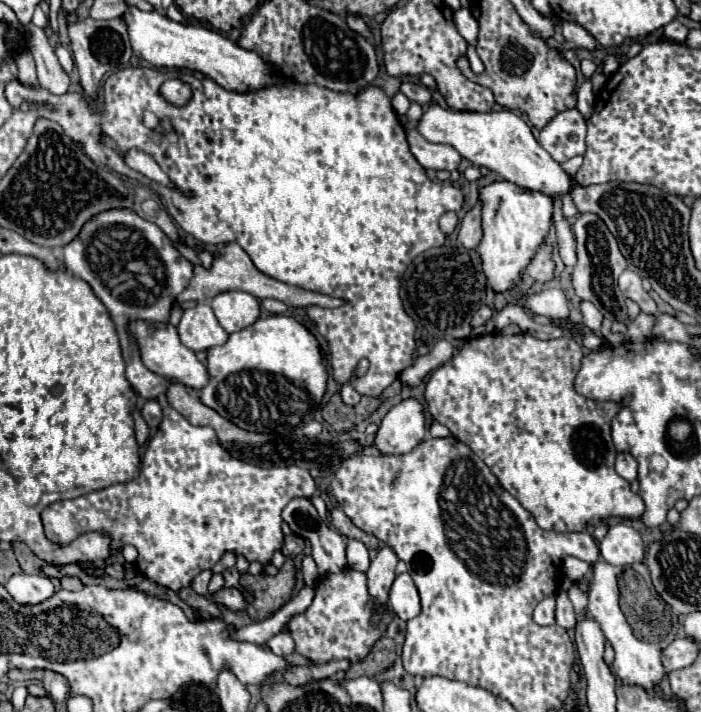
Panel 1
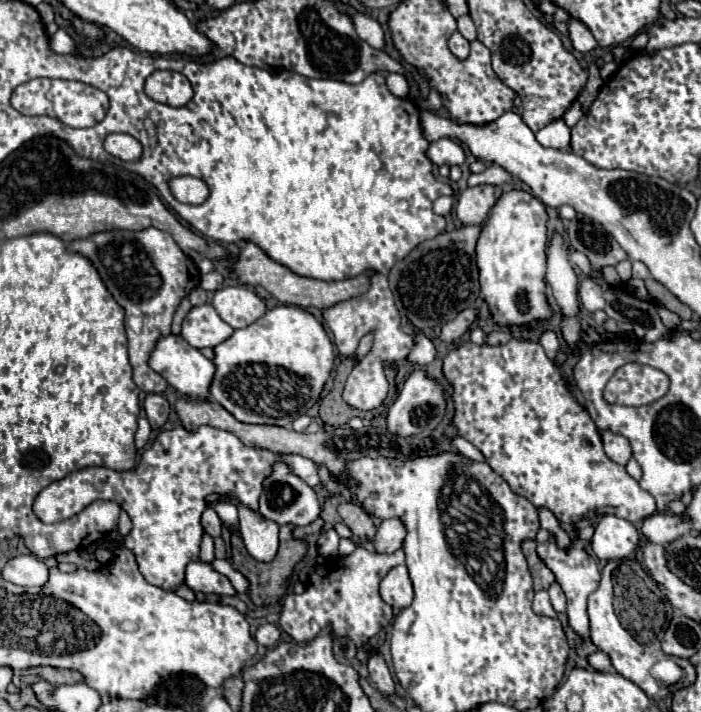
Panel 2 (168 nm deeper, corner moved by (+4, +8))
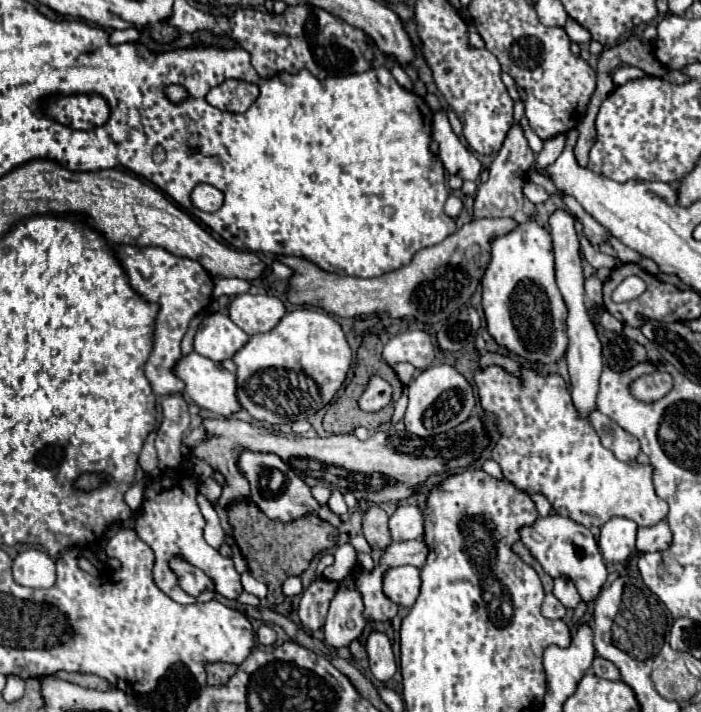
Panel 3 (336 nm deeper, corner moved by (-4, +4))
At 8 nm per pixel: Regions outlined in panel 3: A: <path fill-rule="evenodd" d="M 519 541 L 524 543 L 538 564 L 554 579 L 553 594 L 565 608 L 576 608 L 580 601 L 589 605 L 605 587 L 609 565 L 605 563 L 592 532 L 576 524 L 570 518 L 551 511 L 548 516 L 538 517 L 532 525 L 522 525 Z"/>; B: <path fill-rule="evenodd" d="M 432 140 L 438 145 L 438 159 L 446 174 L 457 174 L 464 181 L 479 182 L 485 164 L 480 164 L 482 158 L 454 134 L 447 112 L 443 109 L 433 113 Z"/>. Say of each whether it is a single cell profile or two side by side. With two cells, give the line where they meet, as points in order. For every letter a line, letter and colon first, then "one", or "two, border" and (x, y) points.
A: two, border (554, 579), (556, 577), (567, 577), (574, 584), (581, 599)
B: one

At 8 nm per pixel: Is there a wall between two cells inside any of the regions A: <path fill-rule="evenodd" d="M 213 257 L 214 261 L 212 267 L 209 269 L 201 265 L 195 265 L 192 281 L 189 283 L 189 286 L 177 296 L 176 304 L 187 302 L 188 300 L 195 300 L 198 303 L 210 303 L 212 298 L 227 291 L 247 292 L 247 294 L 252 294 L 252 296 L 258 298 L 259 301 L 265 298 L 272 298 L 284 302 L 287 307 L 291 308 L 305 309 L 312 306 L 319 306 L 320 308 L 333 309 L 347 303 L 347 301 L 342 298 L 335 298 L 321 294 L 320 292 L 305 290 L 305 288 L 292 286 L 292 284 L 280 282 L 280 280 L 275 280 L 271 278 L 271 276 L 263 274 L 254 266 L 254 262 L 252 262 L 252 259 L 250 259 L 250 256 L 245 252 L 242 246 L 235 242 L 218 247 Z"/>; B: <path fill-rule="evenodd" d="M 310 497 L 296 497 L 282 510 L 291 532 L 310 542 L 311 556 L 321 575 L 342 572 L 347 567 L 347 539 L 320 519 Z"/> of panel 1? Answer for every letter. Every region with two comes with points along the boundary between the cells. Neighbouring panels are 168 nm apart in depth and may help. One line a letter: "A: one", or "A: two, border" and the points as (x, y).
A: one
B: one

